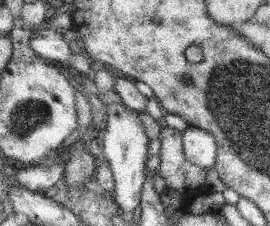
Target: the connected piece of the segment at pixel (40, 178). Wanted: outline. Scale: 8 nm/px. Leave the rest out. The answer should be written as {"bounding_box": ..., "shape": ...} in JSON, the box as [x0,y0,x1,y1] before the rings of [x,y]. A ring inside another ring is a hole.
{"bounding_box":[17,161,66,192],"shape":[[[58,161],[56,165],[50,166],[50,168],[47,168],[46,166],[38,166],[38,164],[23,165],[21,169],[18,169],[17,181],[19,185],[24,186],[25,188],[36,192],[44,192],[44,190],[54,188],[54,186],[58,185],[65,178],[65,170],[66,164],[60,161]]]}

